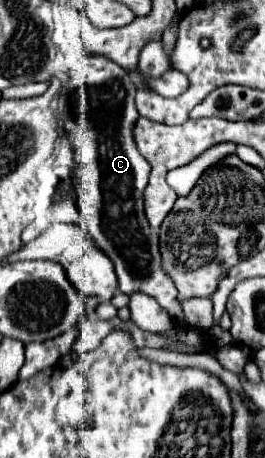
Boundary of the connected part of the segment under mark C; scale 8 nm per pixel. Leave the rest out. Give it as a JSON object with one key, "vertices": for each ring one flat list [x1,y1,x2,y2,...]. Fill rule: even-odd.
{"vertices":[[89,56,83,64,83,74,71,76,63,84,61,100,65,108,57,108,57,112,77,158,75,194,81,226,115,264,123,294,149,294,157,298,175,322,183,322,177,290,161,268,159,238,151,234,143,212,143,190,151,168,135,144,133,128,139,114,135,110,135,86,127,70,105,56],[67,110,71,118,67,118]]}

